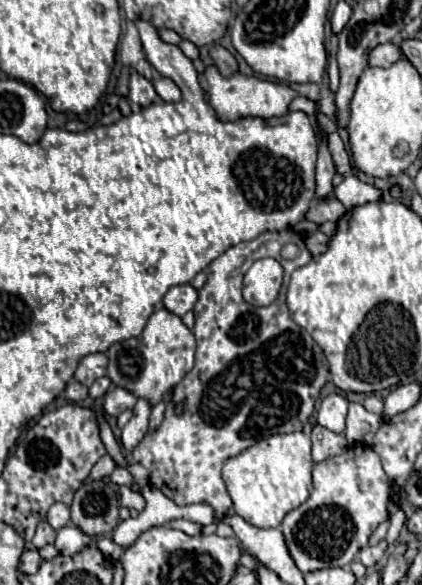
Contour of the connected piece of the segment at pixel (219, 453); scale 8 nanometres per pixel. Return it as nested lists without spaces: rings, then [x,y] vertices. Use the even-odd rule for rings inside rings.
[[[286,229],[284,233],[266,231],[252,241],[232,245],[228,251],[224,251],[208,265],[208,281],[198,291],[198,299],[208,299],[208,303],[202,309],[202,313],[196,315],[196,365],[174,389],[172,401],[166,403],[166,417],[162,425],[154,433],[146,433],[146,437],[134,449],[134,461],[138,461],[150,471],[152,487],[158,487],[176,505],[208,503],[216,509],[218,515],[224,515],[232,507],[232,499],[226,487],[206,487],[206,483],[214,485],[222,481],[224,461],[248,449],[256,441],[276,433],[302,431],[302,427],[314,413],[314,403],[318,401],[320,391],[328,383],[328,361],[322,349],[312,339],[312,335],[290,319],[284,287],[276,303],[268,307],[252,307],[244,301],[242,275],[254,261],[262,257],[274,257],[284,267],[284,283],[288,285],[292,271],[300,265],[306,265],[312,259],[312,253],[304,245],[304,235],[292,229]],[[286,243],[296,243],[300,247],[300,253],[294,259],[282,259],[280,251]],[[180,403],[184,403],[184,413],[176,413],[176,405]]]

